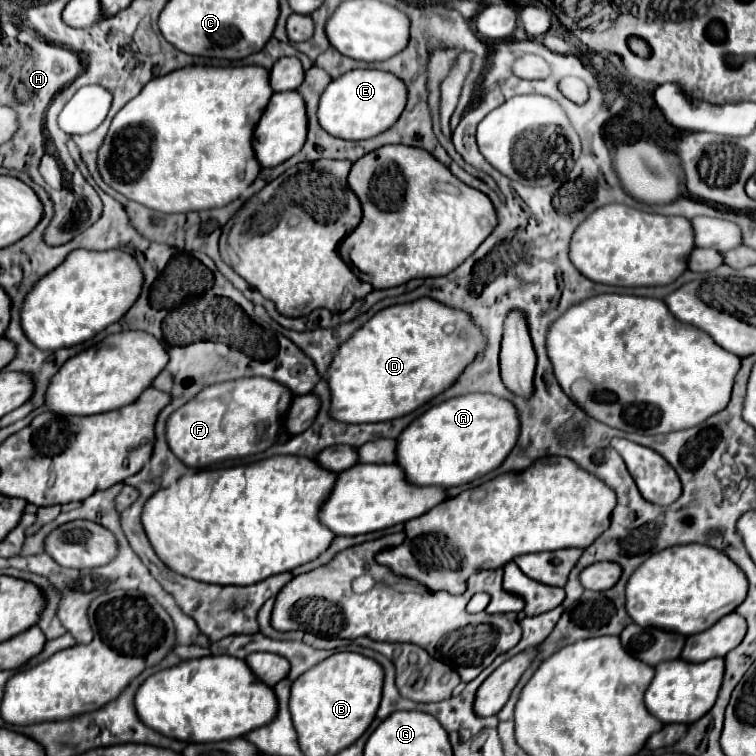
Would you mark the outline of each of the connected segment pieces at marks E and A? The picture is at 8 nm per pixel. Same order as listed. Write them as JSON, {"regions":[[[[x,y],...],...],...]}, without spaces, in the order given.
{"regions":[[[[355,69],[339,79],[333,79],[319,101],[319,123],[333,137],[361,141],[375,137],[389,129],[403,113],[407,101],[405,83],[385,71],[377,69]]],[[[491,393],[453,397],[425,411],[401,433],[401,437],[397,439],[397,463],[405,469],[407,481],[413,485],[443,485],[443,487],[465,485],[497,469],[517,443],[517,437],[519,437],[519,413],[511,401]]]]}

